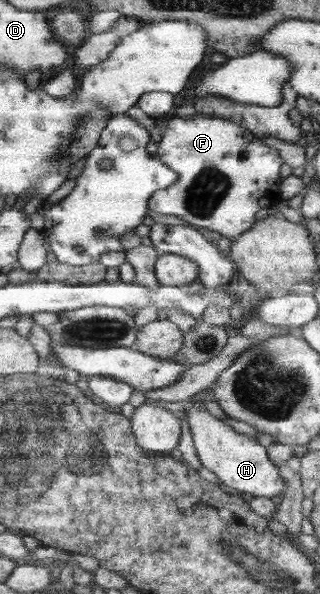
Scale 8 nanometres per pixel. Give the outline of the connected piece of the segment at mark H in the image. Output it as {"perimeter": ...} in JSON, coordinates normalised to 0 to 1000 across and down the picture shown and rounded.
{"perimeter":[[[622,667],[597,672],[581,687],[603,747],[631,785],[669,795],[697,820],[719,827],[769,828],[791,837],[866,835],[888,822],[888,805],[869,785],[841,774],[831,753],[791,736],[738,727],[716,714],[659,700],[641,684],[647,678],[638,668]]]}

